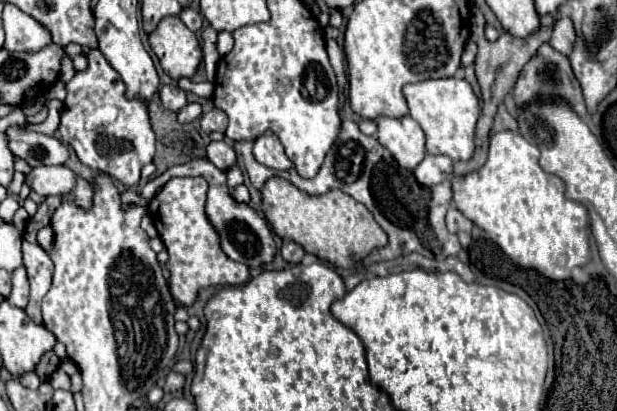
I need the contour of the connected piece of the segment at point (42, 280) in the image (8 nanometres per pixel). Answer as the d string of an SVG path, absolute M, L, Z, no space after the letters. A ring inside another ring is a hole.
M24 240L22 254L24 254L24 266L28 272L28 280L30 280L30 302L26 306L26 314L32 318L32 322L42 324L40 302L44 294L50 290L54 264L40 244L30 244Z

